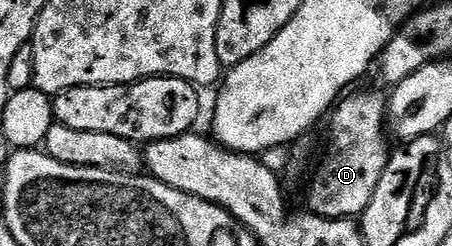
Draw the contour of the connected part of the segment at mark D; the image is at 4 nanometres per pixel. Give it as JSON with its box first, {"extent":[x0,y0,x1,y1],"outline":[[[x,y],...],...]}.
{"extent":[305,92,391,221],"outline":[[[351,92],[343,96],[335,104],[329,114],[330,126],[326,129],[326,150],[322,153],[322,162],[310,181],[310,190],[306,193],[305,208],[315,213],[317,217],[330,217],[333,221],[343,219],[358,219],[372,203],[372,195],[376,195],[376,187],[380,183],[380,175],[384,175],[384,167],[390,162],[391,146],[382,142],[382,129],[384,133],[384,122],[388,117],[388,101],[385,96],[378,93],[360,94]]]}

